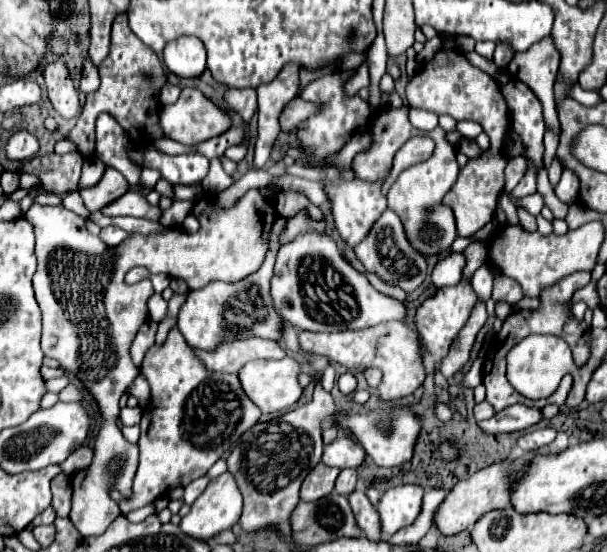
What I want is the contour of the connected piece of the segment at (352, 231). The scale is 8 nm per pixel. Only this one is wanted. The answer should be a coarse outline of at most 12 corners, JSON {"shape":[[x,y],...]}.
{"shape":[[323,179],[337,231],[355,247],[387,199],[385,179]]}

